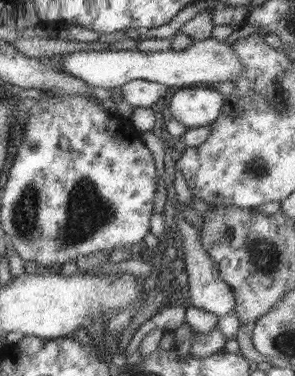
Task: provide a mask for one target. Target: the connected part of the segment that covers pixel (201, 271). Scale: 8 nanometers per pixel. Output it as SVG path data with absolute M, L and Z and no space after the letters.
M178 209L175 218L178 230L180 230L180 236L182 236L182 250L184 250L185 258L184 270L188 274L189 301L200 310L216 314L219 318L234 311L235 296L233 296L233 290L221 278L217 262L208 254L206 249L202 248L199 228L188 223L180 209Z

